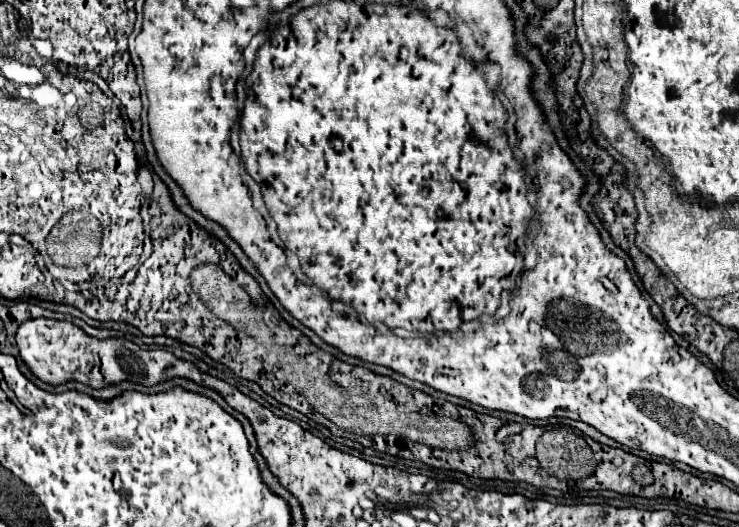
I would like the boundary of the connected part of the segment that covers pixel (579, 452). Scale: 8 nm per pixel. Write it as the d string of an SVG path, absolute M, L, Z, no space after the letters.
M564 427L546 431L538 439L536 459L540 461L540 467L548 475L554 475L558 479L580 481L586 479L596 469L596 459L584 437Z

